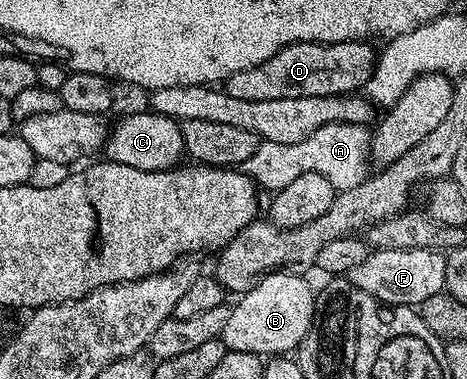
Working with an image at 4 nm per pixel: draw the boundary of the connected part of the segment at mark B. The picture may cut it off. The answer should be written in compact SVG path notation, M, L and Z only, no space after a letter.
M271 273L239 298L226 319L223 342L228 351L246 351L261 355L288 355L299 350L306 339L316 310L316 293L307 276L295 273Z

